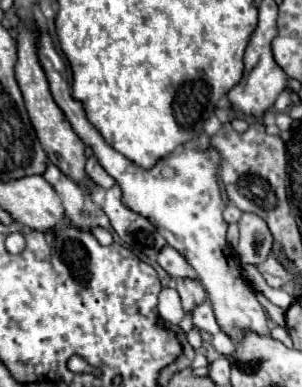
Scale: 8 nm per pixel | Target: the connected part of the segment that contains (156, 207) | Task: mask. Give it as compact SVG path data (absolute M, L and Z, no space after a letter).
M41 32L39 36L39 60L47 72L47 80L55 102L65 112L67 120L71 122L73 130L83 140L83 144L93 148L93 154L99 160L99 164L105 168L105 172L115 178L115 182L123 192L123 204L129 206L133 212L145 216L155 226L155 230L167 240L167 244L173 246L197 270L207 290L207 298L215 310L219 326L231 336L233 342L241 338L239 332L241 328L249 328L259 334L269 334L265 310L255 298L255 290L241 276L239 258L233 252L225 250L231 246L225 240L227 222L223 220L223 208L221 208L223 200L217 184L221 154L217 154L217 150L213 150L211 146L207 150L181 146L171 156L159 160L153 168L143 170L141 166L133 164L117 150L113 150L101 138L95 126L87 120L83 104L79 100L73 100L71 96L71 88L65 80L65 64L61 56L55 52L51 38L45 32Z

